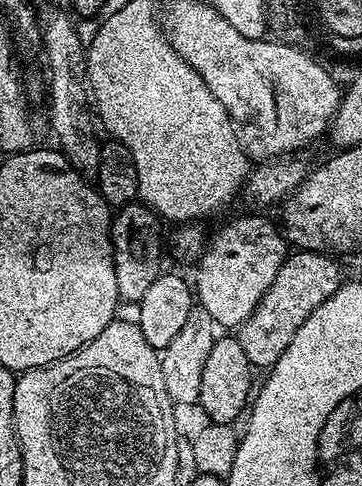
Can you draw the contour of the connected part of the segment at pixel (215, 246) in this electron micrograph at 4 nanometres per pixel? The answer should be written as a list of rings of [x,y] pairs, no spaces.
[[[242,215],[224,224],[211,239],[209,236],[196,260],[198,268],[192,278],[192,290],[197,306],[208,309],[223,329],[242,326],[256,305],[260,305],[264,293],[268,293],[272,281],[276,281],[276,273],[280,273],[280,267],[284,265],[288,240],[279,224],[275,220],[274,223],[262,215]]]

